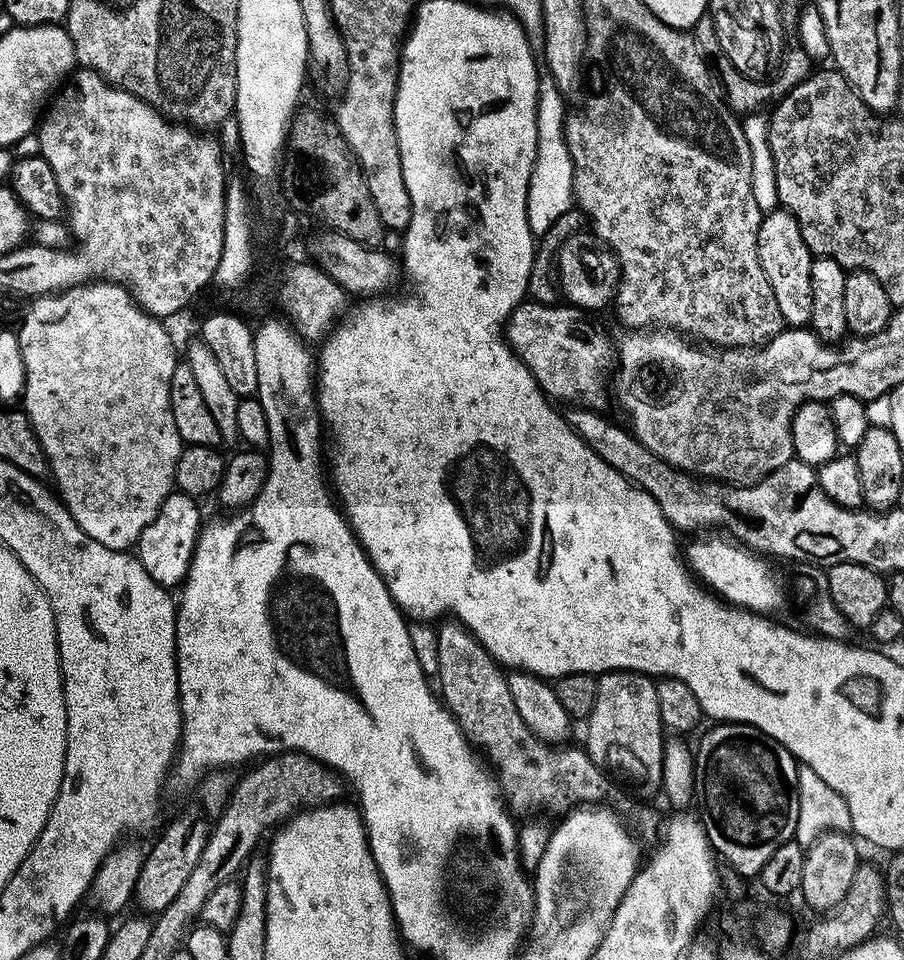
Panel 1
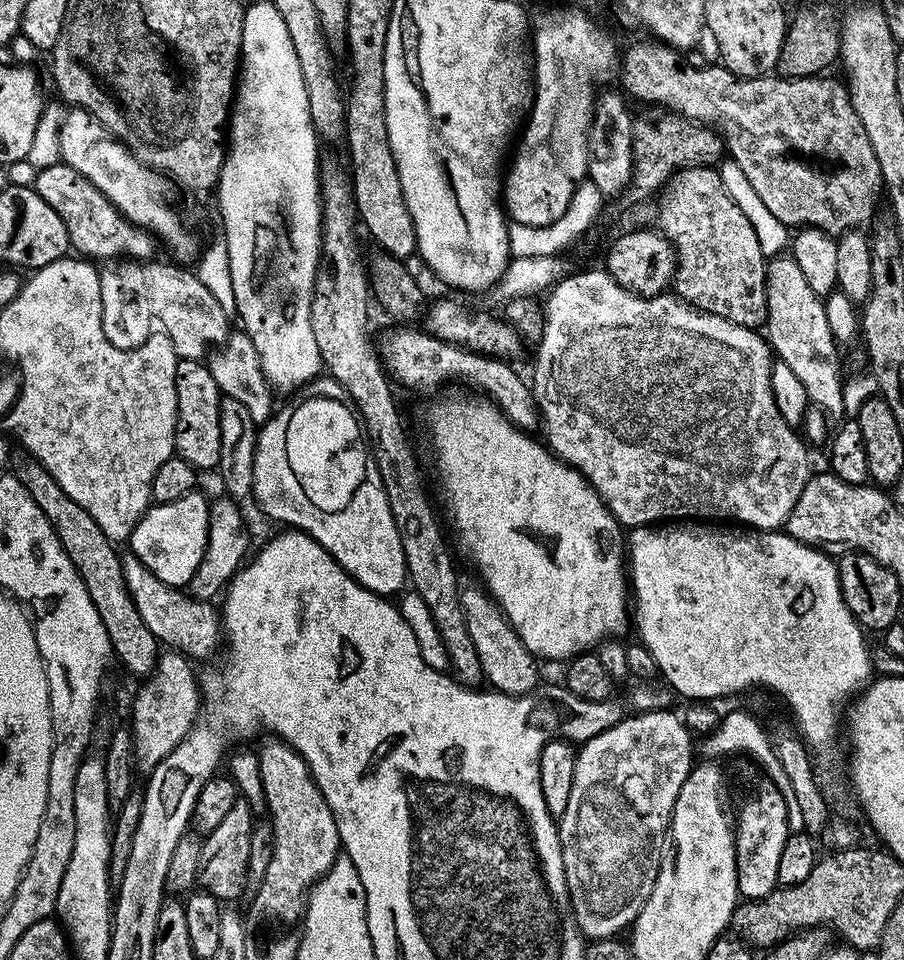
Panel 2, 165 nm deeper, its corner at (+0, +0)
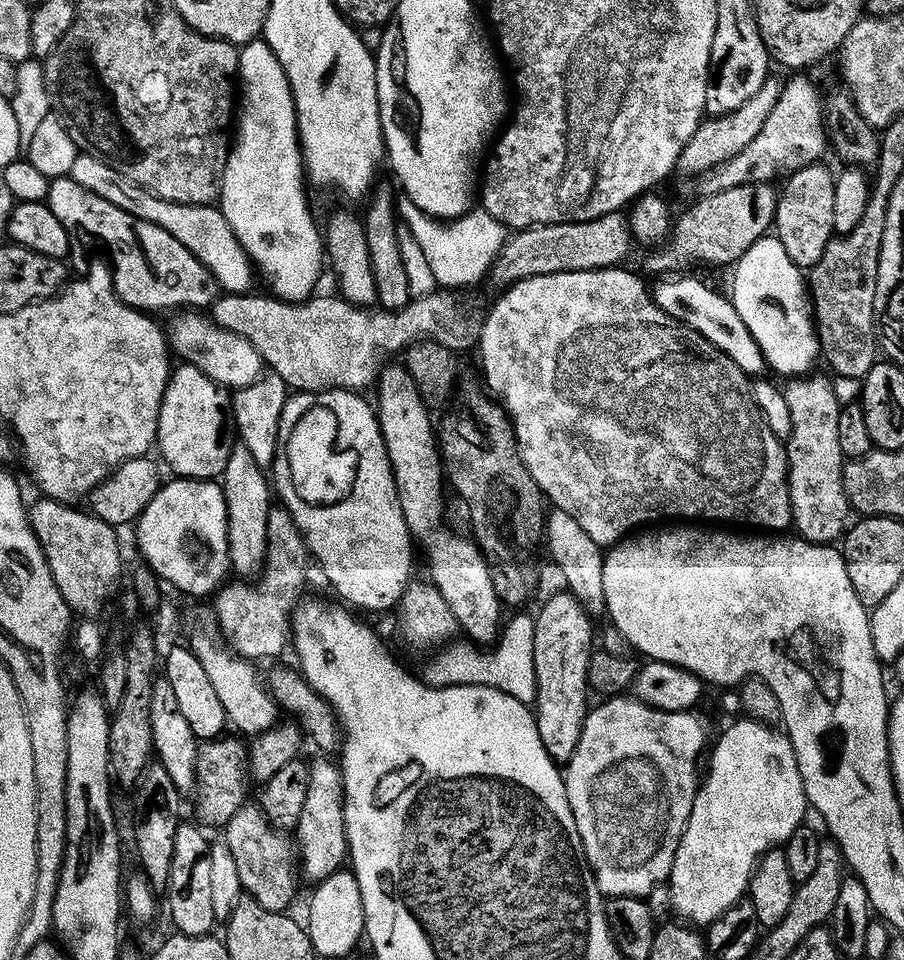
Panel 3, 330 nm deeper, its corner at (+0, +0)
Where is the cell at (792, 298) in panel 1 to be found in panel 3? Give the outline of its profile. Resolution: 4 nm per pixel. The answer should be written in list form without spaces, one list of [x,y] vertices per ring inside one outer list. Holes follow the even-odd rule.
[[[816,375],[789,379],[785,383],[788,385],[782,388],[789,406],[788,493],[792,507],[791,527],[795,535],[812,544],[831,545],[843,537],[850,524],[850,505],[844,492],[846,458],[842,446],[838,446],[838,414],[842,406],[832,389],[832,380]]]

